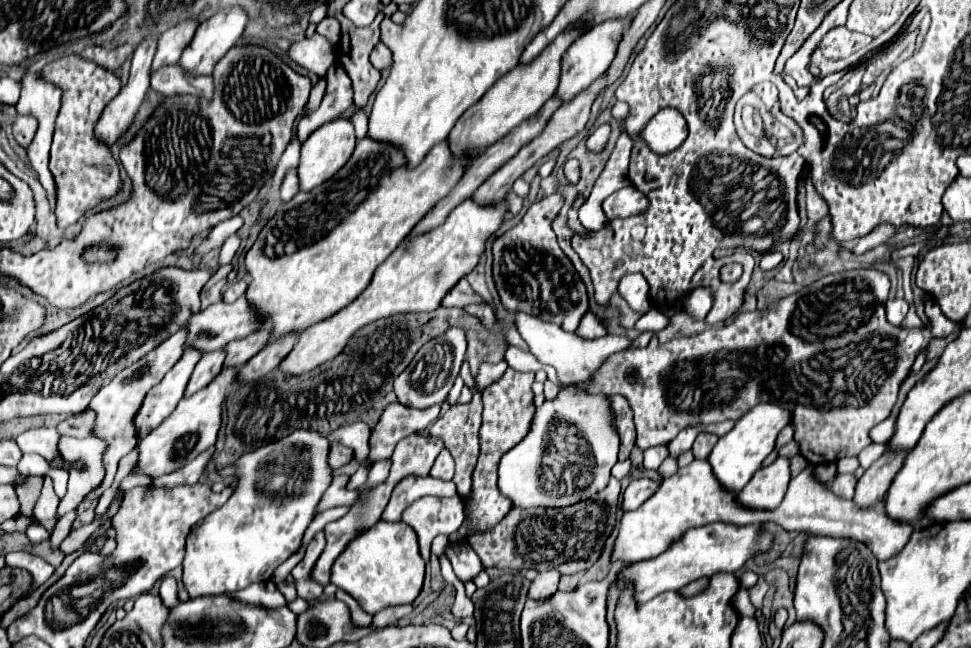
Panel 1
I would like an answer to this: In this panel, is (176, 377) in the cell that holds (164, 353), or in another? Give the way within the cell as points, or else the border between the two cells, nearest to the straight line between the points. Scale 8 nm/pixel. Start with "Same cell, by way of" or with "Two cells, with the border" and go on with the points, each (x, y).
Two cells, with the border (138, 436), (136, 435), (134, 423), (132, 423), (136, 411), (139, 411), (147, 392), (161, 382), (165, 374), (181, 359), (185, 348)

